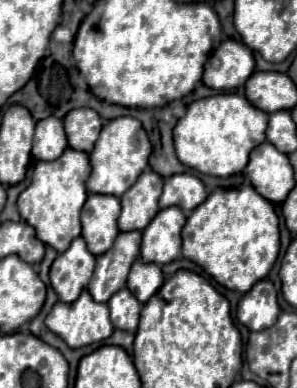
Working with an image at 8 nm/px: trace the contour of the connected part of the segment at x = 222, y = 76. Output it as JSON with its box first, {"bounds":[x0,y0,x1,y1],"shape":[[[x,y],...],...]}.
{"bounds":[203,39,253,91],"shape":[[[225,39],[209,57],[203,73],[203,83],[217,91],[235,89],[245,85],[253,69],[253,51],[243,43]]]}

